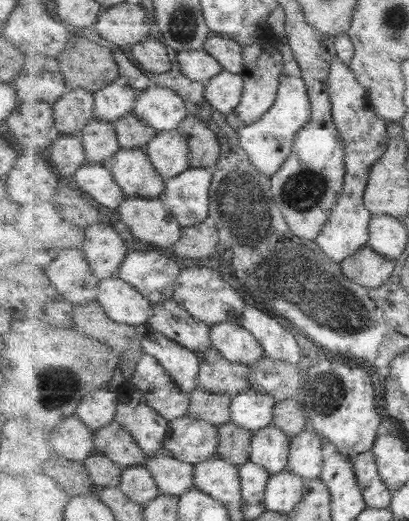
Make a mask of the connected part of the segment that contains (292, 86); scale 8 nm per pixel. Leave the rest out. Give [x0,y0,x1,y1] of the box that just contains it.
[238,43,313,176]

